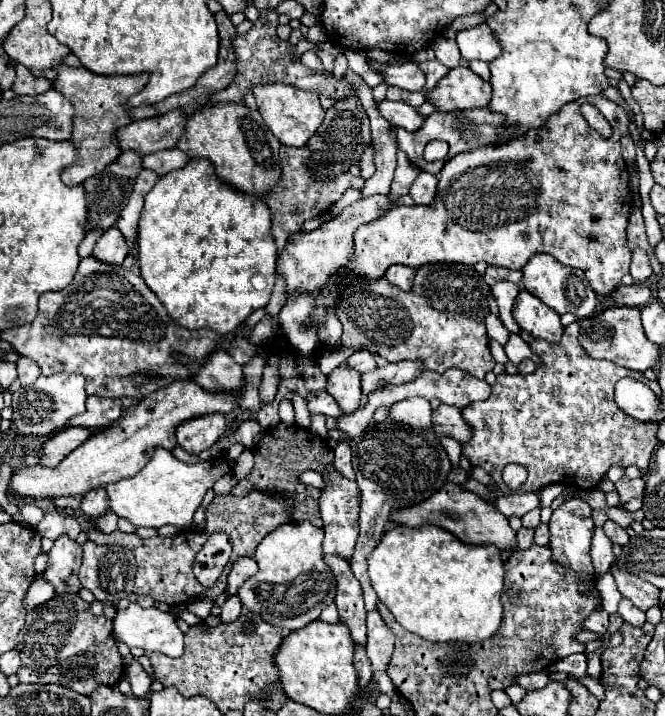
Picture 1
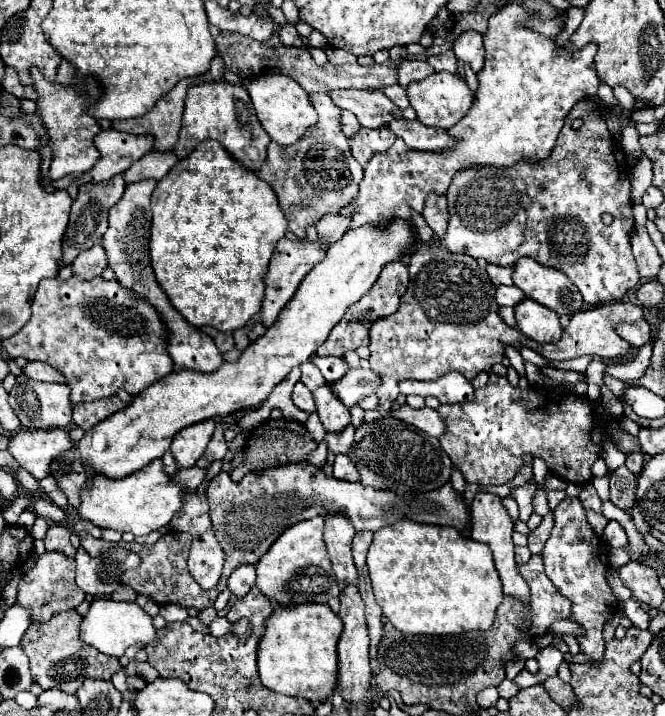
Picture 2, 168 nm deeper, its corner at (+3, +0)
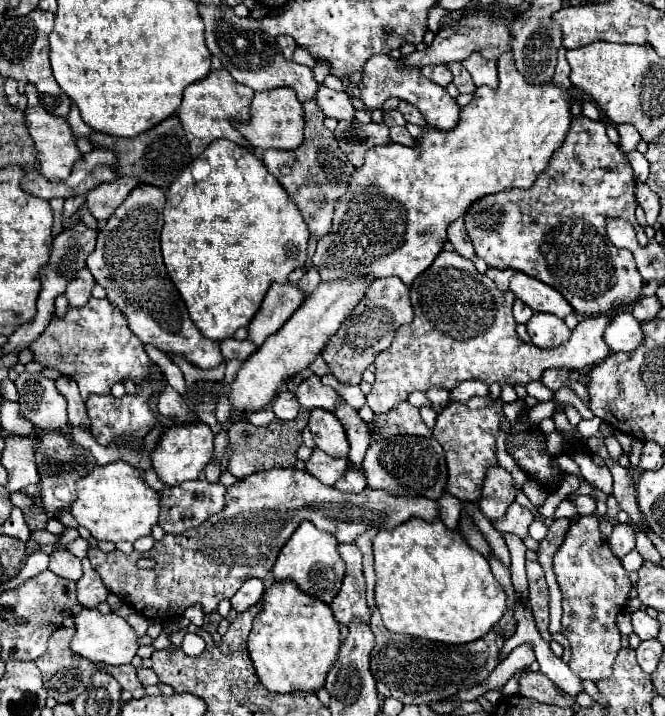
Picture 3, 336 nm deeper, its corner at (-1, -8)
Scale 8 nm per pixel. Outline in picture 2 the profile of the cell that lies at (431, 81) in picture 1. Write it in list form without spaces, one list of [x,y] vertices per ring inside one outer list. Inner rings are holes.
[[[449,50],[445,54],[429,56],[427,62],[435,68],[435,72],[451,72],[451,74],[457,74],[457,58],[455,58],[453,50]]]

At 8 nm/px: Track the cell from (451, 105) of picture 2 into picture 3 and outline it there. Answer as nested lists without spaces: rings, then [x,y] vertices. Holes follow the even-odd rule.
[[[371,56],[367,60],[359,88],[361,88],[361,100],[369,110],[381,108],[381,104],[389,98],[399,98],[399,100],[413,104],[423,114],[429,128],[437,128],[437,130],[447,132],[447,130],[455,128],[459,122],[461,106],[455,102],[455,98],[451,98],[447,94],[445,88],[441,88],[439,84],[421,76],[421,72],[417,68],[399,70],[399,60],[393,60],[389,56]]]

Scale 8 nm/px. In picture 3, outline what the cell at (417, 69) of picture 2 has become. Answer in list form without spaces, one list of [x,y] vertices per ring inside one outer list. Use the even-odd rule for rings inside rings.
[[[427,66],[421,70],[421,74],[425,78],[429,78],[431,82],[441,84],[441,86],[447,86],[451,82],[451,72],[445,66]]]

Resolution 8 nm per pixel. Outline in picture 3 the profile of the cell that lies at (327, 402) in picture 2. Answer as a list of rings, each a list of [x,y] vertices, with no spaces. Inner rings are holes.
[[[313,408],[309,418],[309,428],[317,448],[327,452],[329,456],[347,456],[349,444],[343,424],[335,418],[333,412],[323,408]]]

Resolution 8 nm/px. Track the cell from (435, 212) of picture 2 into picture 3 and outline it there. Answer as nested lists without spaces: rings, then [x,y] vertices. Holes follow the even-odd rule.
[[[459,218],[459,220],[455,220],[455,222],[451,222],[451,224],[447,226],[447,240],[453,244],[453,248],[455,248],[461,256],[469,256],[469,258],[475,256],[473,244],[471,244],[471,240],[467,238],[467,234],[463,232],[463,218]]]

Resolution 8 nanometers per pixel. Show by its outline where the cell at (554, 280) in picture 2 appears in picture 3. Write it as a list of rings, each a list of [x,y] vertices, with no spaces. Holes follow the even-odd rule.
[[[517,272],[511,278],[511,292],[535,312],[549,312],[559,318],[573,314],[571,304],[555,288],[535,280],[533,276],[527,276],[525,272]]]

